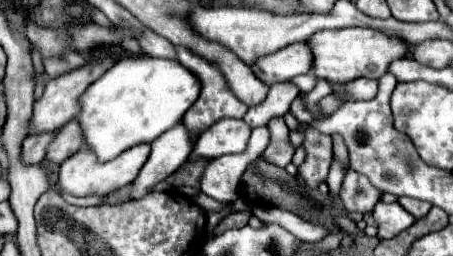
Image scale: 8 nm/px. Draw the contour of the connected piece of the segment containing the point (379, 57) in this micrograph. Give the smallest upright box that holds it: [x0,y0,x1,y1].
[305,27,407,83]

